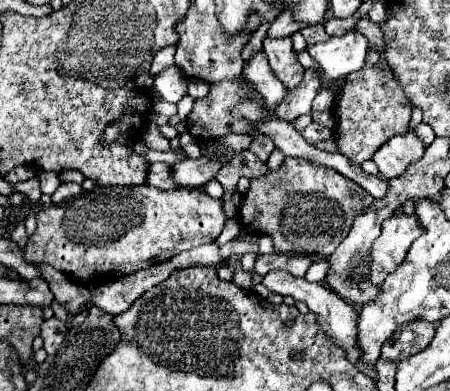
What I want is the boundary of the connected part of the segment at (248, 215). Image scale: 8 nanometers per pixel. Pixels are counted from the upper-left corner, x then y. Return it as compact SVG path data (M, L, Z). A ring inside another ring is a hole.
M291 159L277 171L251 179L251 187L239 207L241 223L247 233L267 233L273 239L275 253L307 255L327 259L347 237L351 223L361 215L373 197L351 179L339 175L331 167L307 163L307 159Z

